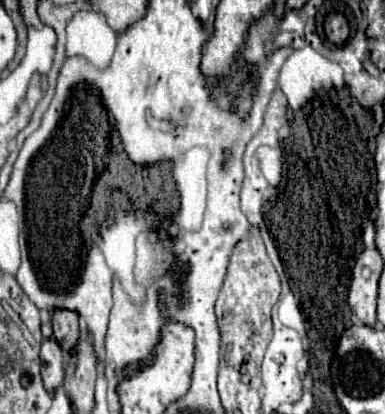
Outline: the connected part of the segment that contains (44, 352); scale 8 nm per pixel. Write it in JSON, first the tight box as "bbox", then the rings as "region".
{"bbox":[41,340,65,394],"region":[[[45,340],[41,346],[41,376],[43,376],[43,384],[45,390],[49,394],[53,394],[61,384],[63,384],[63,376],[65,376],[65,354],[61,352],[61,348],[57,348],[57,342]]]}

